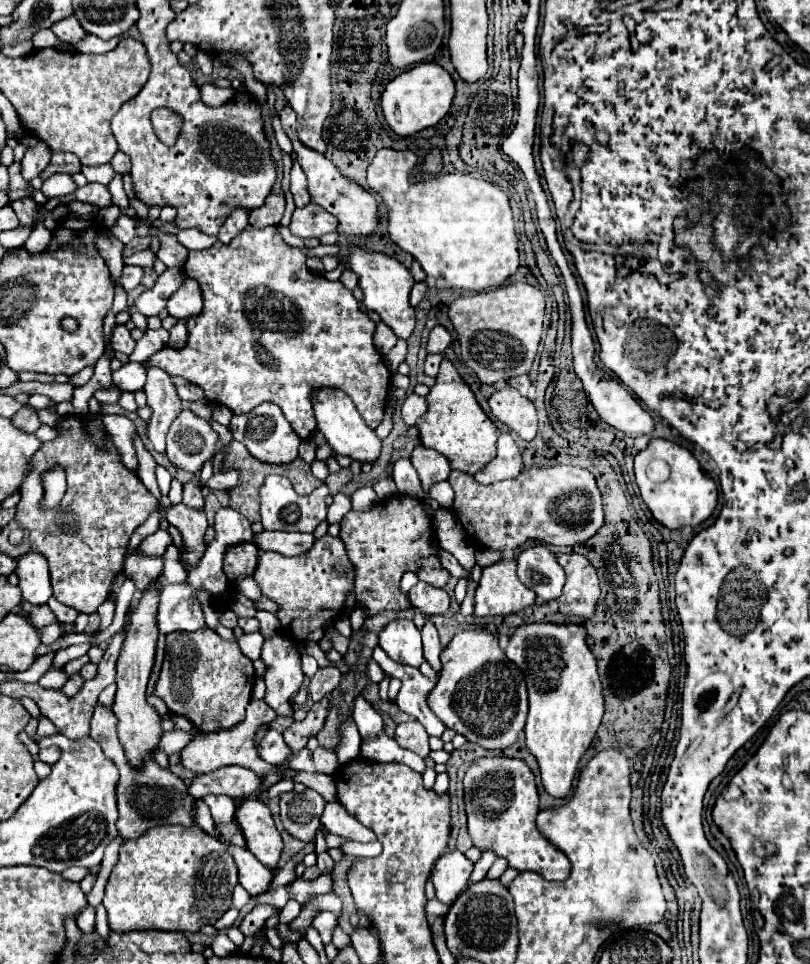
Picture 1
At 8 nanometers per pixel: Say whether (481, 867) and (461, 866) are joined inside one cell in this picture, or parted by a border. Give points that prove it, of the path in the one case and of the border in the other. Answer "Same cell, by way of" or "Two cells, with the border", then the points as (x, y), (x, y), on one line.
Two cells, with the border (460, 893), (460, 890), (469, 882), (469, 879), (471, 878), (472, 870), (474, 869), (474, 864)

